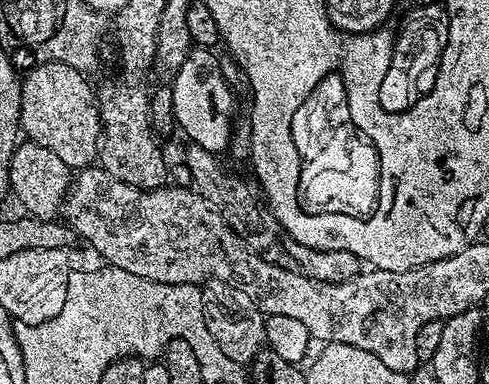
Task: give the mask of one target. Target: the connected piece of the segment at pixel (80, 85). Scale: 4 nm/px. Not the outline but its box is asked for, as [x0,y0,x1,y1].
[19,60,103,170]

